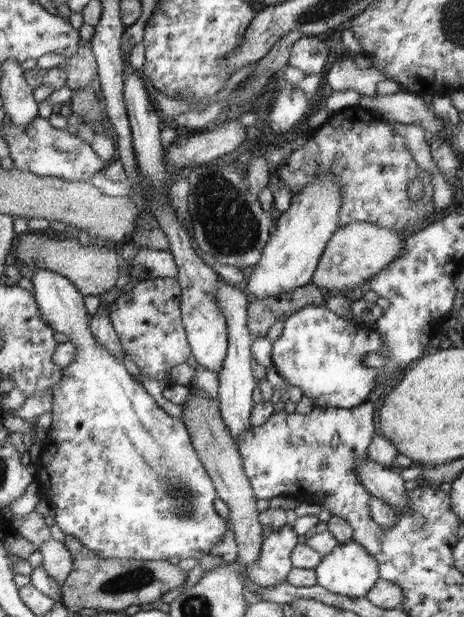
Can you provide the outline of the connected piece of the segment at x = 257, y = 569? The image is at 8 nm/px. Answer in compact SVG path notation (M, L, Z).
M292 517L287 524L284 524L279 530L273 532L262 542L261 554L255 564L247 567L247 577L251 583L259 585L261 588L273 587L279 583L287 581L289 572L294 568L291 562L291 552L299 544L297 542L298 534L292 529Z

